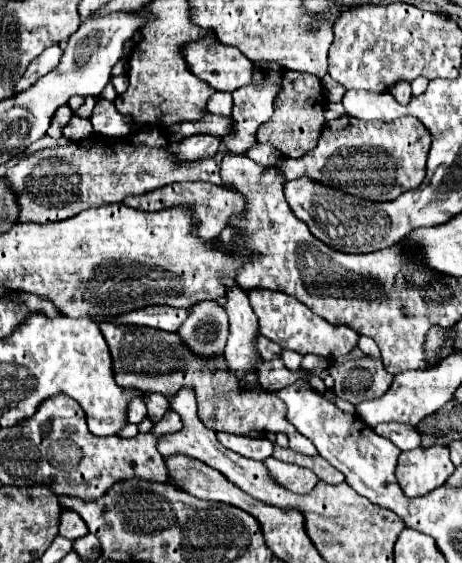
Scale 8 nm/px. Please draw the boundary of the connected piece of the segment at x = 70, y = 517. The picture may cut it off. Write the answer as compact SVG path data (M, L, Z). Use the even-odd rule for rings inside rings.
M65 510L65 512L61 514L59 534L65 536L67 540L77 540L77 538L89 534L89 530L87 530L87 524L83 522L83 518L81 518L77 512L69 512L69 510Z

